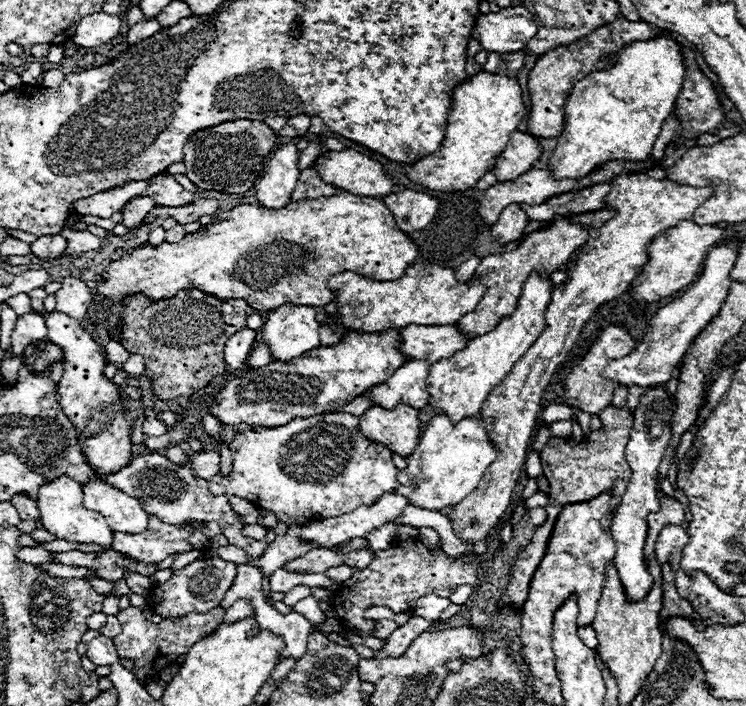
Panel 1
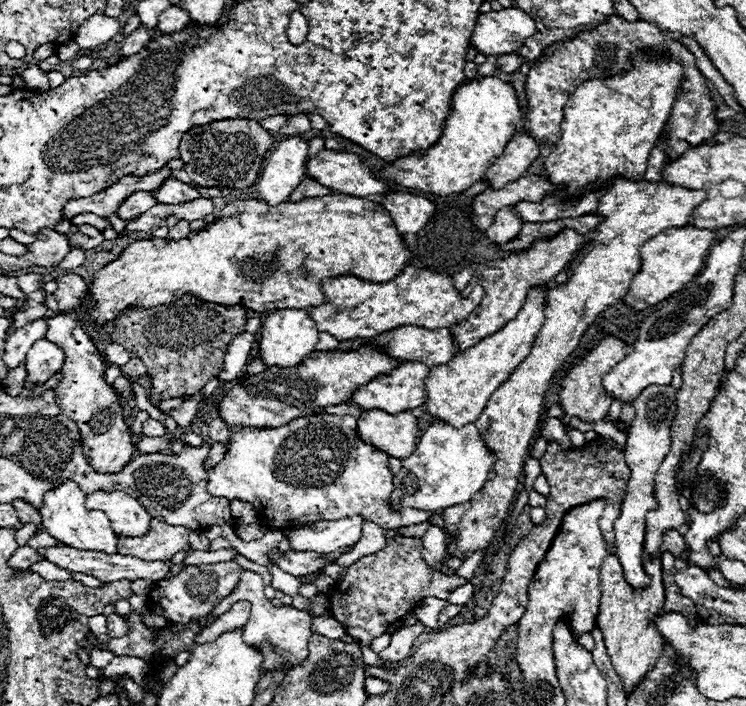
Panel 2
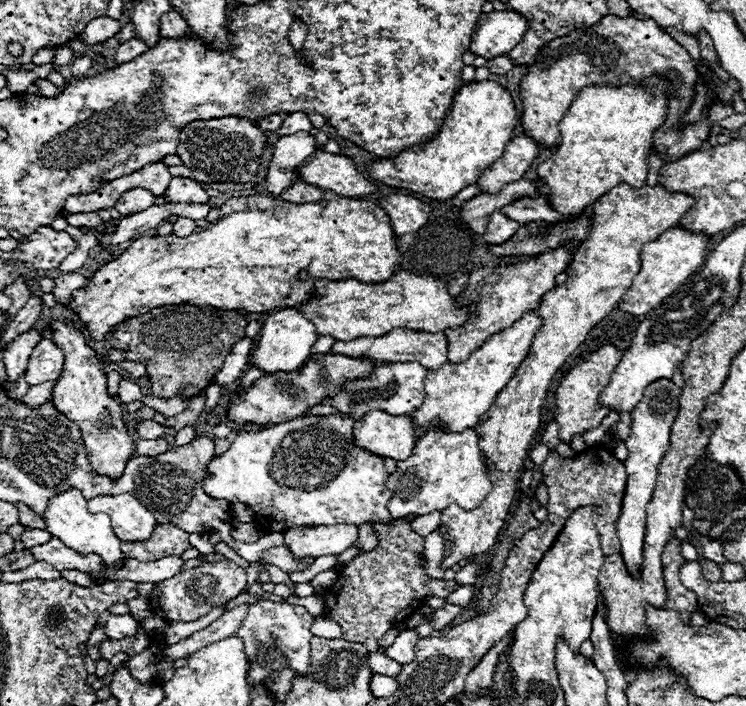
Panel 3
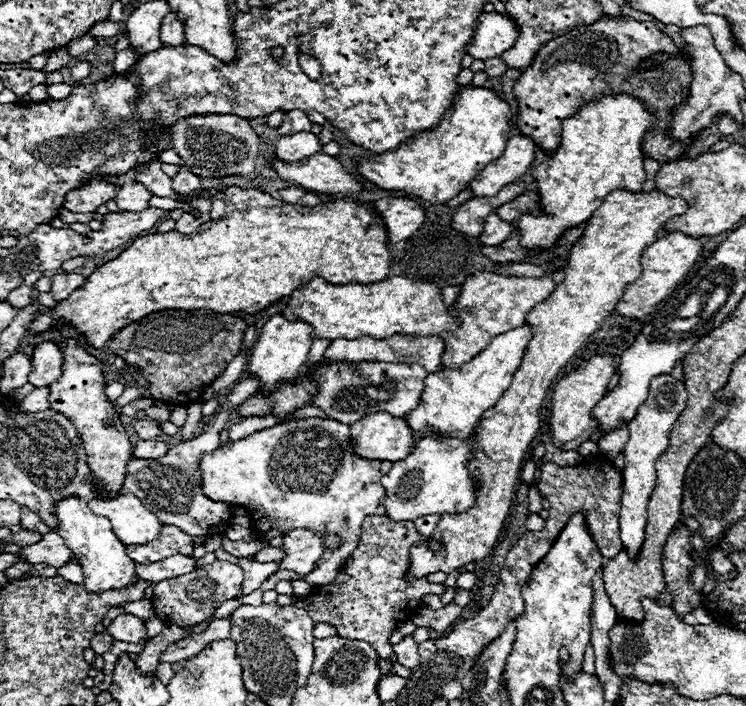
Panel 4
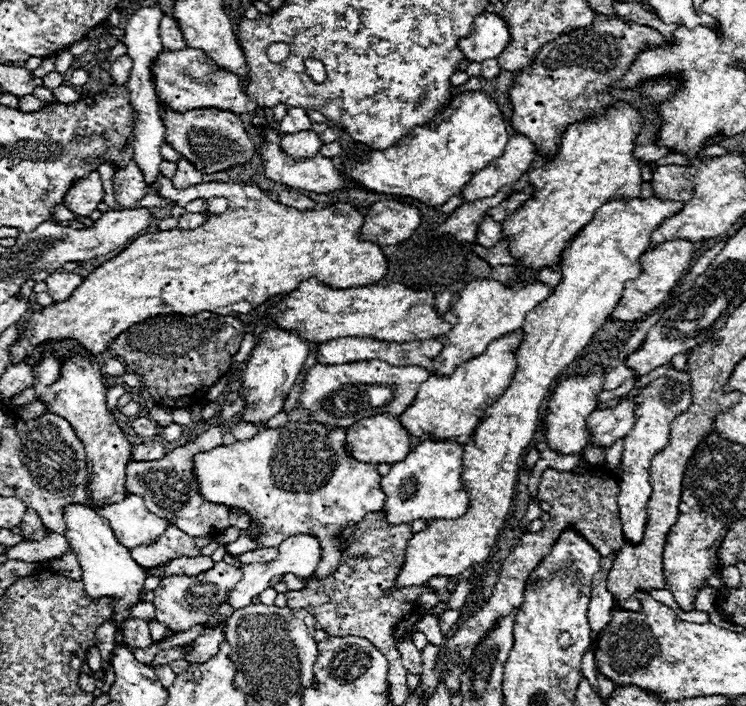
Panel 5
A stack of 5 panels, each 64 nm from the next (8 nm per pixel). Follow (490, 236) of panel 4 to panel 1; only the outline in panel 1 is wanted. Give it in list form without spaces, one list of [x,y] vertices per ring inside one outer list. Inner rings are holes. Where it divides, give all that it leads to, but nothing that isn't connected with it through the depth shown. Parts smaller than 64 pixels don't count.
[[[510,204],[500,214],[500,220],[492,226],[492,236],[502,244],[516,242],[524,234],[524,228],[528,226],[528,222],[530,220],[528,216],[524,216],[524,210],[518,204]]]

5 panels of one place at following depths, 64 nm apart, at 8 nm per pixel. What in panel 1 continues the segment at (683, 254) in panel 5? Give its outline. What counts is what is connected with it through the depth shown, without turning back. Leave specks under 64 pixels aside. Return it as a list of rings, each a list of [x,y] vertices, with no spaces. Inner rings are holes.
[[[686,220],[684,224],[678,224],[676,228],[670,228],[662,236],[654,238],[652,244],[648,246],[650,260],[630,286],[632,298],[636,302],[656,302],[692,284],[702,270],[706,254],[710,252],[712,246],[716,246],[724,238],[724,234],[726,234],[726,228],[722,228],[720,224],[698,226],[696,222]]]

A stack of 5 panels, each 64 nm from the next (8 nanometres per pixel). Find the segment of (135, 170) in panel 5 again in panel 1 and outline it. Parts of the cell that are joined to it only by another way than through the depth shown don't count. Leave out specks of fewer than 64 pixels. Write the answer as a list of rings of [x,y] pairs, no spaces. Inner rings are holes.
[[[148,196],[140,198],[132,198],[126,206],[124,206],[124,212],[122,212],[122,224],[128,228],[128,230],[138,230],[142,228],[142,222],[144,218],[148,216],[148,212],[156,206],[156,202]]]

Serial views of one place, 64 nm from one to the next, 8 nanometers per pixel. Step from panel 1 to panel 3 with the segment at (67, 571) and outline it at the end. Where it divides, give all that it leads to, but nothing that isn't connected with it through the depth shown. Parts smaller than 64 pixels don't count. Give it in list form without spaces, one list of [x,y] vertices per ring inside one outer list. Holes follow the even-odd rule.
[[[34,562],[24,570],[16,570],[16,572],[4,572],[2,582],[22,582],[22,580],[32,580],[32,578],[40,578],[40,580],[56,580],[62,578],[62,574],[52,568],[50,564],[44,562]]]

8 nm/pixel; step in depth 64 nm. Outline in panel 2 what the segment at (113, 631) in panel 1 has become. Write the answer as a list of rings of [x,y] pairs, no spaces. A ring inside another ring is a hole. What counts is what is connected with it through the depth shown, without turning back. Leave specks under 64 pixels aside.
[[[110,614],[108,616],[108,630],[106,630],[106,634],[110,638],[120,638],[120,636],[124,636],[124,632],[126,632],[126,620],[122,616],[118,616],[118,614]]]

